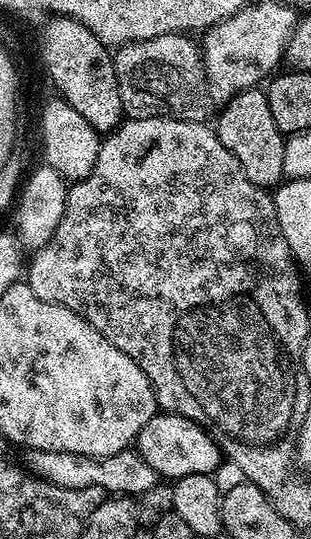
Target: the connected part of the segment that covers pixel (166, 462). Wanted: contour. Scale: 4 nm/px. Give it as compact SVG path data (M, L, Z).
M156 412L155 416L141 427L137 438L137 451L149 467L163 479L178 479L185 475L214 474L221 462L219 444L207 434L204 426L185 419L176 413Z

